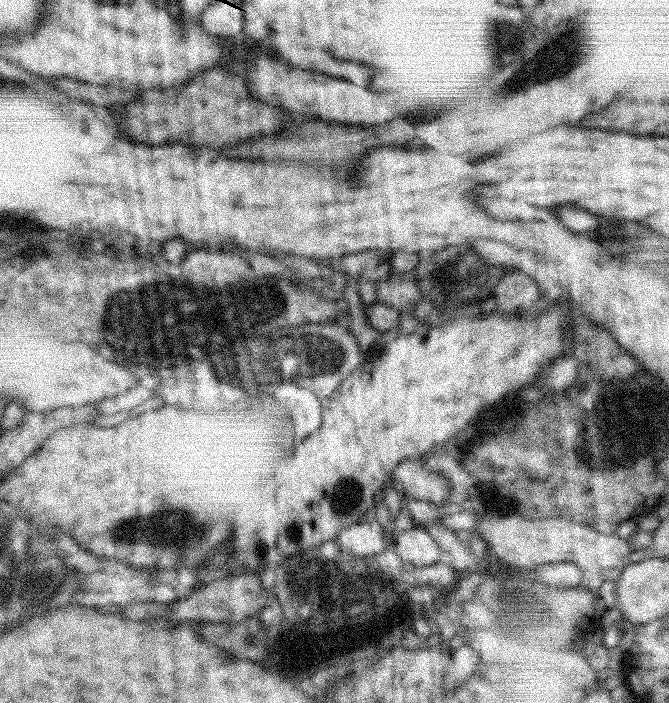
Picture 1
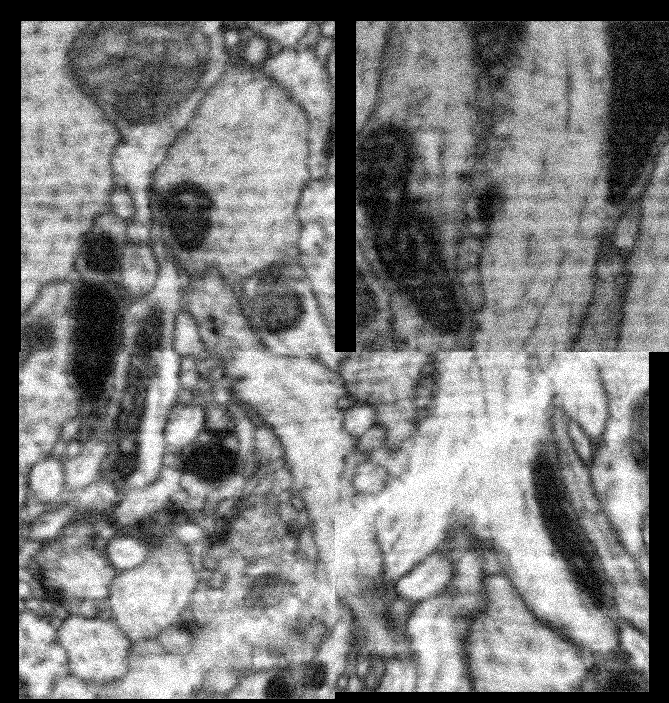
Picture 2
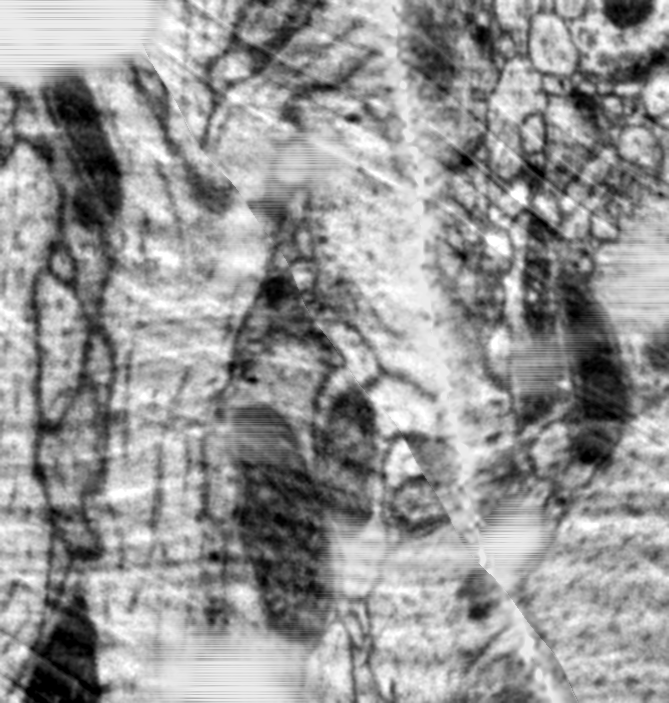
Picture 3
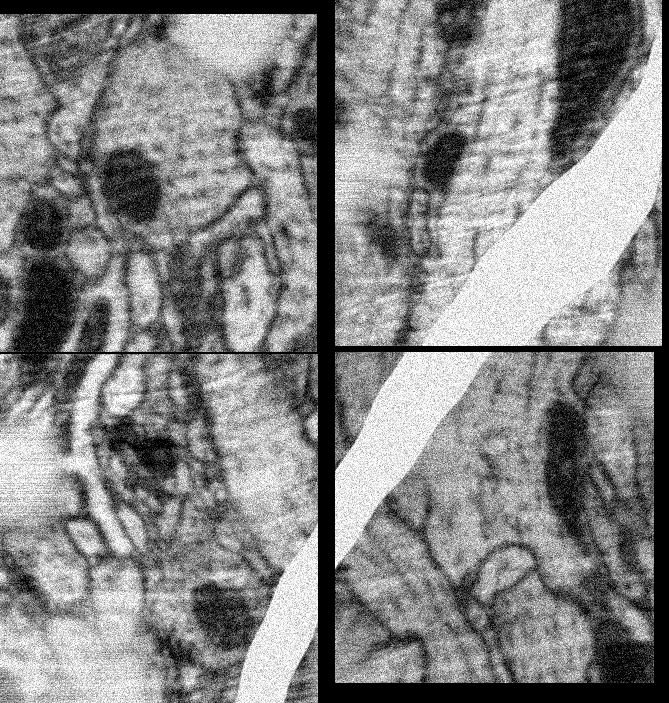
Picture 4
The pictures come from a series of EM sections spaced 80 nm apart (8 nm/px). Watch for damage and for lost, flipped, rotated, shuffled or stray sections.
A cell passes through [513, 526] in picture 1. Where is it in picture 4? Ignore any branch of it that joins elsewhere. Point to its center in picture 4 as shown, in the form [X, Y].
[118, 595]

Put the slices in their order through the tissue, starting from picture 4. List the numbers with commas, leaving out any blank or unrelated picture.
4, 2, 3, 1

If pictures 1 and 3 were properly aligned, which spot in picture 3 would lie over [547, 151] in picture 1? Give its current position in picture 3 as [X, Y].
[179, 125]

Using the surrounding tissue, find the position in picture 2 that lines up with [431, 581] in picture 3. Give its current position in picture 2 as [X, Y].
[240, 207]

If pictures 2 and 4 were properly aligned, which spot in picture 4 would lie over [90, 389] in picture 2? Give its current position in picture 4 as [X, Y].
[37, 360]

